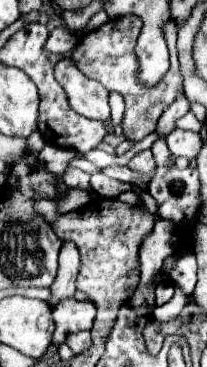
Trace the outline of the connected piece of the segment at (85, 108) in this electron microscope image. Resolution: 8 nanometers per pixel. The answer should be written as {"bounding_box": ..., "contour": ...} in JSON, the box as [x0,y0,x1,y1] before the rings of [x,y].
{"bounding_box":[55,59,111,121],"contour":[[[61,59],[55,65],[55,79],[65,89],[69,105],[87,119],[107,121],[111,117],[107,103],[107,89],[79,73],[71,59]]]}

